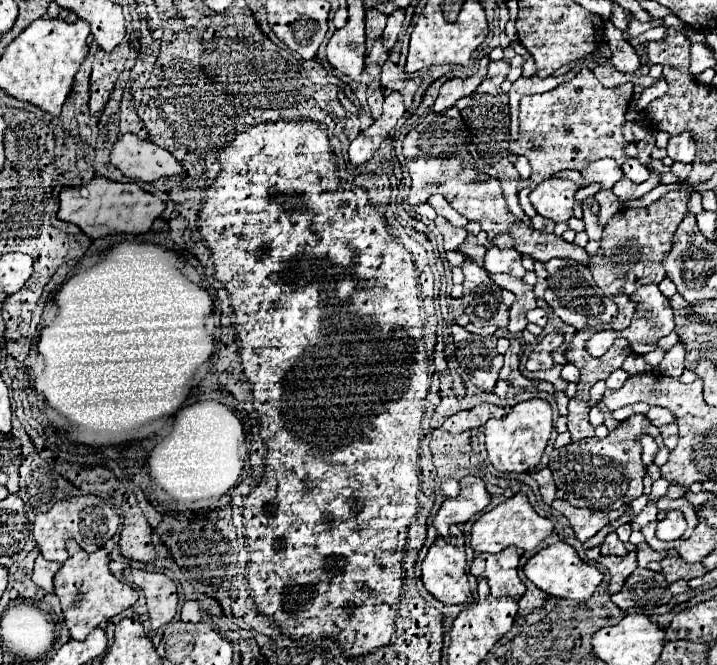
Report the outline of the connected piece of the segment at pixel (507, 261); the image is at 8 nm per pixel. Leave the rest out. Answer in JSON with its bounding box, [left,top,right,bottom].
[484,246,526,278]

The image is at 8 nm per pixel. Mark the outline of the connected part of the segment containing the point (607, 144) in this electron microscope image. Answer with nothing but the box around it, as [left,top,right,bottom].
[510,68,632,184]

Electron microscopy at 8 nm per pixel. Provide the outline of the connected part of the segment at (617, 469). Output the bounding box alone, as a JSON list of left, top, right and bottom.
[548,416,650,510]

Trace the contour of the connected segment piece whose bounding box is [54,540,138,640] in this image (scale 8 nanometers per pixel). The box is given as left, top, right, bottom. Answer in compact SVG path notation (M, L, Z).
M68 540L66 550L70 556L54 578L54 592L62 602L64 622L70 630L70 638L84 640L96 626L108 622L112 616L134 606L138 600L138 592L132 586L128 586L112 576L112 572L108 568L110 558L104 548L94 554L88 554L88 552L82 552L82 548L78 548L78 544L74 540Z

